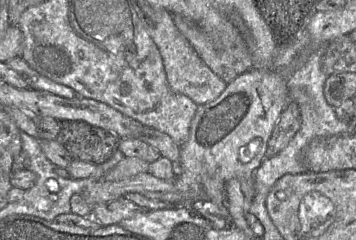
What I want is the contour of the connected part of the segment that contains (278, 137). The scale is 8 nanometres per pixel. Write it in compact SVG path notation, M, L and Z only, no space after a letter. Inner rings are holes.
M291 101L277 121L268 141L266 158L281 152L301 127L301 113L298 104Z

